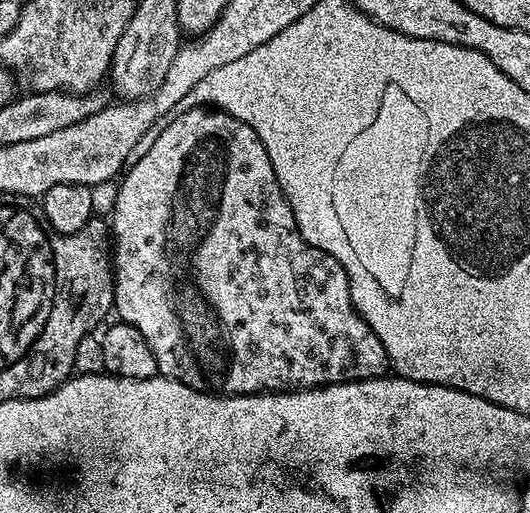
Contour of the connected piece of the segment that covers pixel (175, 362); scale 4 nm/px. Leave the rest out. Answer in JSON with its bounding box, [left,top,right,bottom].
[110,106,389,395]

